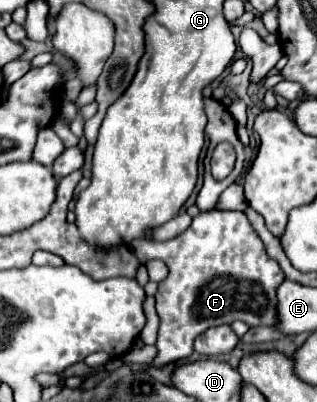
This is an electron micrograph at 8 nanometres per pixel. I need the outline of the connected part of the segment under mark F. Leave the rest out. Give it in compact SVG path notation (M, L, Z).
M214 209L200 212L196 220L184 230L180 236L166 242L148 242L134 240L130 244L132 252L140 263L150 259L162 260L168 266L168 276L158 282L156 292L156 312L160 316L158 328L158 356L154 358L154 366L162 366L168 362L176 362L188 358L192 354L194 338L202 334L210 326L232 324L234 320L242 320L248 326L272 326L276 320L276 288L284 282L284 272L280 266L266 254L262 240L250 226L244 212Z

